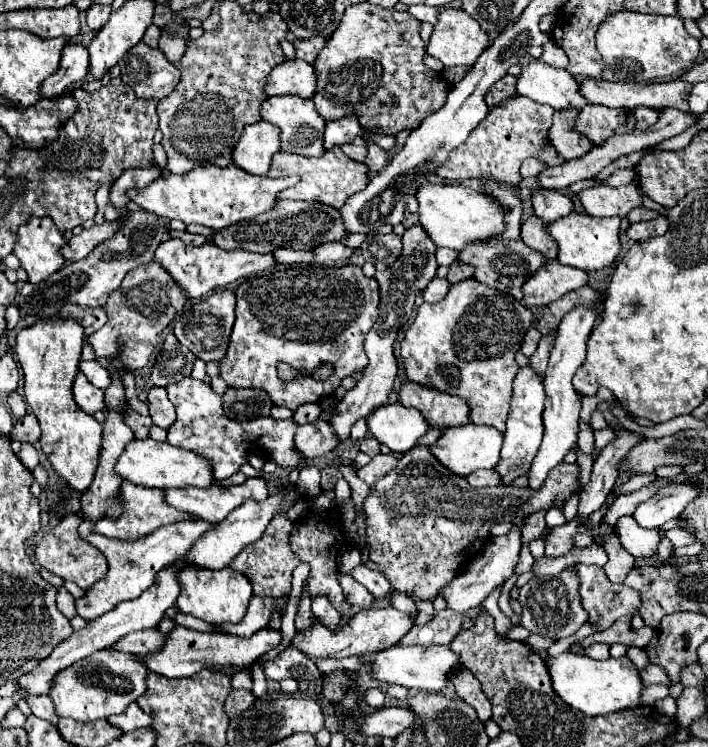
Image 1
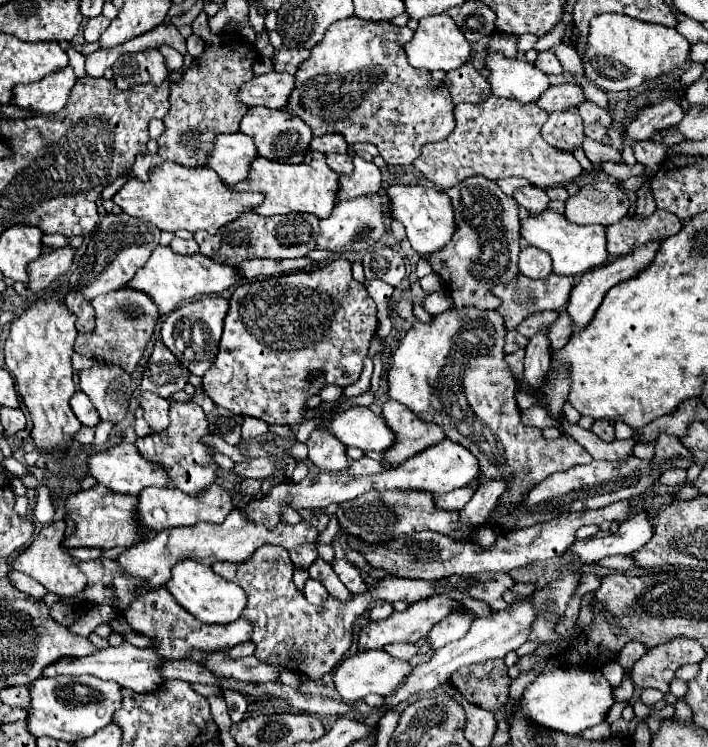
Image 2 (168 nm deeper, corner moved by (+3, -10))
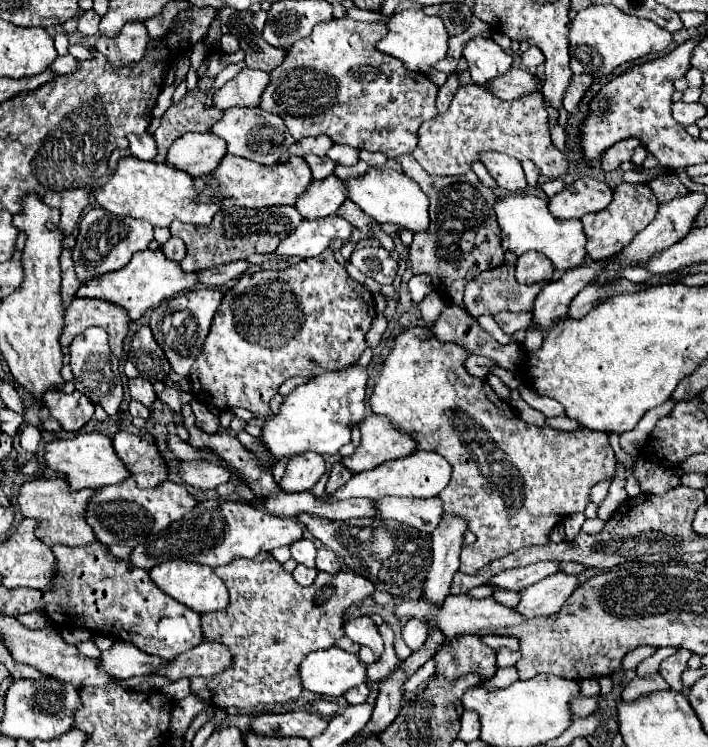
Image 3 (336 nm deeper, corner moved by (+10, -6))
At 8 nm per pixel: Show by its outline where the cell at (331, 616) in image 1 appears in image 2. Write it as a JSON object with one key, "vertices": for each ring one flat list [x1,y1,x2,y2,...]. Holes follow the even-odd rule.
{"vertices":[[309,578,309,580,305,582,303,594,305,594,305,598,307,598,311,604,321,604,321,602,325,602,325,598,329,596,327,588,325,588,319,580,313,580,313,578]]}

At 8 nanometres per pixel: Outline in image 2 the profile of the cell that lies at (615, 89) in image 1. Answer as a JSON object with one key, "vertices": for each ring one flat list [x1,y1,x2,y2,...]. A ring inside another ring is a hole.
{"vertices":[[559,84,559,86,549,86,549,90,545,90,535,104,547,112,555,112,555,110,565,110,565,106,579,108,583,100,585,96,577,84]]}

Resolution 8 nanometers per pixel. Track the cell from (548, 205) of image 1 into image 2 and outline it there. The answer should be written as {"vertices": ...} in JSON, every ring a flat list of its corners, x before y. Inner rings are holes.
{"vertices":[[533,184,517,190,513,198,517,200,517,204,521,204,523,208,527,208,531,214,539,214,541,210,549,208,549,198,547,198,545,190,537,188,537,186,533,186]]}

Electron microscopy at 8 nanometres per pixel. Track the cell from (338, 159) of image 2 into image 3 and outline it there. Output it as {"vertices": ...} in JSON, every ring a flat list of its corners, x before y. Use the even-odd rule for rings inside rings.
{"vertices":[[308,154,304,160,308,162,314,180,322,180,322,178,334,174,334,166,336,166,336,162,330,160,328,156,314,156,314,154]]}

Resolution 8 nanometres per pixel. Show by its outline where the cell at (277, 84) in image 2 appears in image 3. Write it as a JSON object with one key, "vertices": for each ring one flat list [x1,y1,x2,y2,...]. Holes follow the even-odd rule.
{"vertices":[[246,68,216,92,214,106,220,110,228,110,232,106,260,106,266,82,270,82,270,74]]}

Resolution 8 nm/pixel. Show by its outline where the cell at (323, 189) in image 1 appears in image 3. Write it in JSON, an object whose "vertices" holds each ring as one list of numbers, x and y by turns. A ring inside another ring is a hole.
{"vertices":[[226,154,226,158,222,158,220,166,212,174,200,176,196,180,196,188,202,190,200,192,202,196,210,196,210,194,216,196,218,190,218,196,222,198,222,206,266,208,266,206,280,206,280,204,294,206,294,202,306,192,306,186,310,186,310,182,312,182,312,174,304,158,290,156,288,162,262,166,248,158]]}

